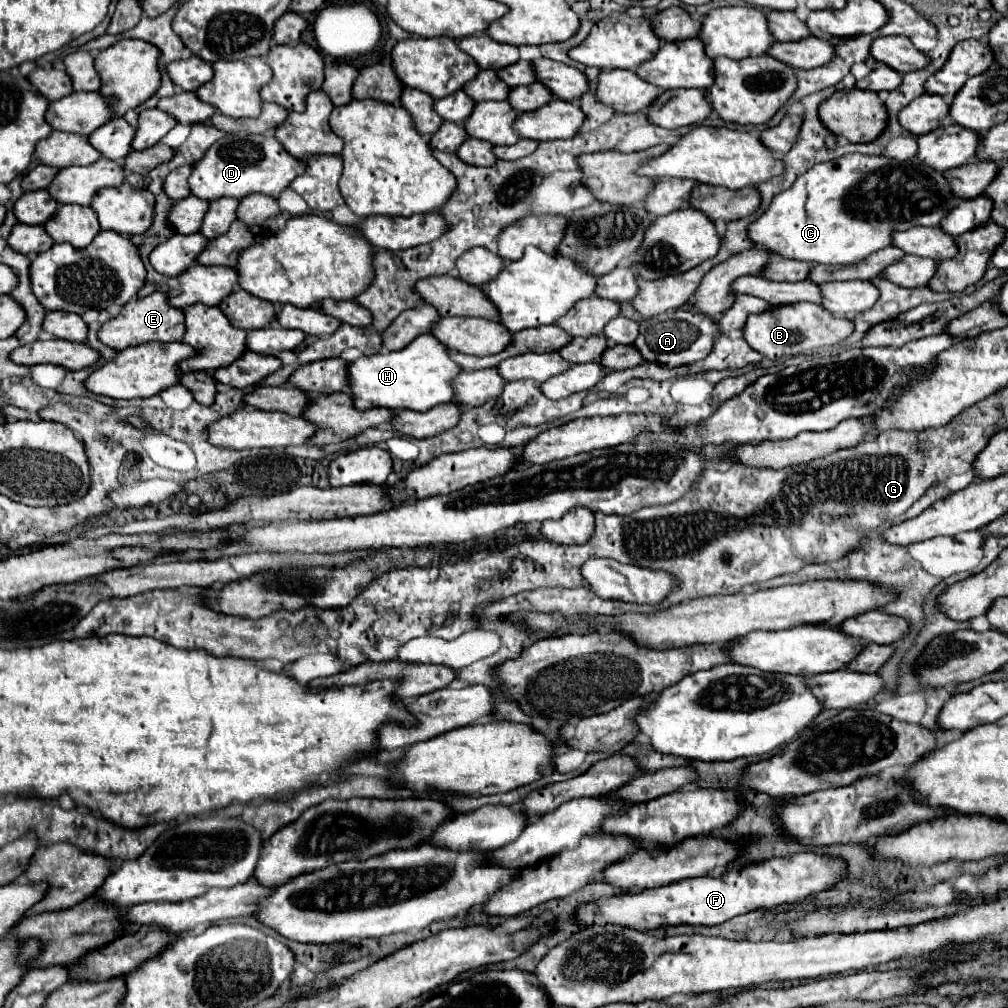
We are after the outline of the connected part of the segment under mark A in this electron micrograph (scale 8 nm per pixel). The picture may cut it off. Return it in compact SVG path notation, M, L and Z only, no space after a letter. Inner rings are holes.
M676 310L672 314L658 314L654 318L648 318L644 330L640 324L640 336L636 338L634 346L640 350L640 354L644 354L648 362L660 362L666 368L676 368L706 358L712 352L712 344L718 336L720 326L716 318L700 312L696 314L690 310Z

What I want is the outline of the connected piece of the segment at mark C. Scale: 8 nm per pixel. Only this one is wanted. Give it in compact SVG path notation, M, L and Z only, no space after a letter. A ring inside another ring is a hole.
M846 154L838 160L816 164L802 174L788 190L780 192L770 208L750 224L748 234L754 244L766 250L794 260L806 260L816 264L854 264L892 244L896 230L908 230L912 226L940 226L942 218L956 208L960 198L952 192L948 178L930 166L924 166L916 158L898 162L888 156Z

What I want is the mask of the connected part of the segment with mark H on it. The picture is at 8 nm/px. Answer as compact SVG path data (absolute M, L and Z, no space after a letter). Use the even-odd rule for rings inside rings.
M422 334L400 352L380 352L362 356L350 364L350 392L360 410L374 406L428 406L408 410L430 410L454 400L454 380L462 368L450 358L450 350L432 334Z

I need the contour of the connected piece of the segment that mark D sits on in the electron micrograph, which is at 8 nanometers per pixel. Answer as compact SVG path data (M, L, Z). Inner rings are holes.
M226 134L226 138L220 138L214 142L204 158L194 164L194 172L190 174L190 190L194 196L204 200L214 200L222 196L234 196L244 198L248 194L266 194L278 198L282 190L286 190L294 178L302 176L306 172L308 162L298 160L292 154L280 146L280 142L274 136L256 136L256 134Z

